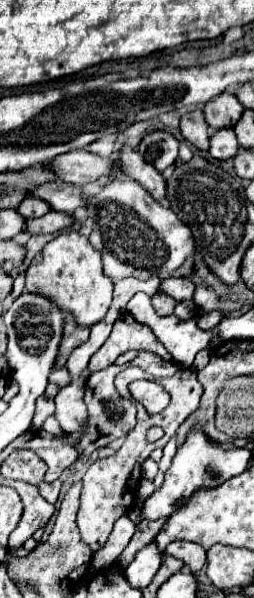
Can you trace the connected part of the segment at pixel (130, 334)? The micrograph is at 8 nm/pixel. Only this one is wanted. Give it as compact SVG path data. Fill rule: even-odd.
M124 313L116 319L114 329L106 339L106 343L92 355L88 363L88 371L94 373L106 369L116 361L118 355L122 355L128 349L146 349L162 355L166 361L172 361L172 355L166 351L166 347L160 343L154 331L148 325L138 323L130 313Z

